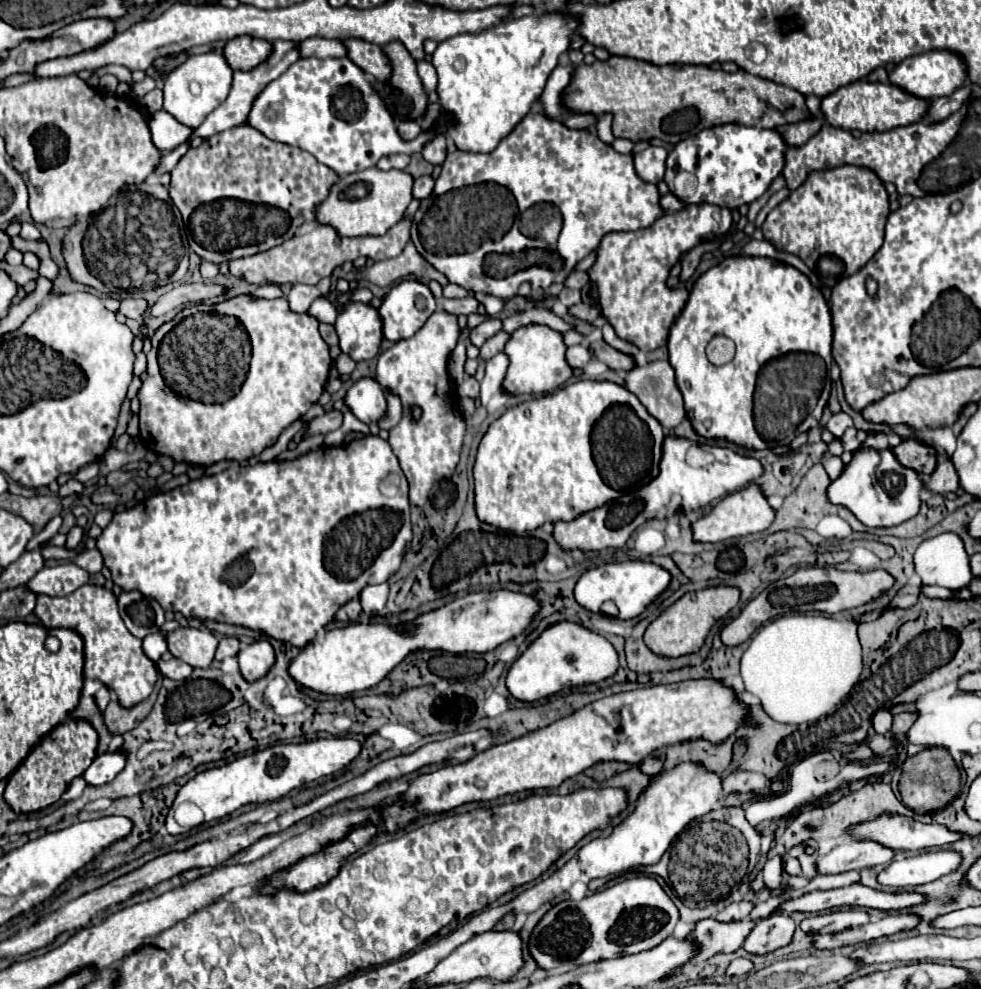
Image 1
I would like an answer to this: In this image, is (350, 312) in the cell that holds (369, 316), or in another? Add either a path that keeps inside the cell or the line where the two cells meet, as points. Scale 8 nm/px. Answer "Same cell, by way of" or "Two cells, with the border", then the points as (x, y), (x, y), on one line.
Same cell, by way of (368, 319)

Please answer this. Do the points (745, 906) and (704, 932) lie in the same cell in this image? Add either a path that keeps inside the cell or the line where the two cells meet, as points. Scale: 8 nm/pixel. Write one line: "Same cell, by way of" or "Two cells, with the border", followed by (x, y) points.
Two cells, with the border (715, 919), (723, 923), (728, 923), (731, 921), (744, 921), (748, 918)

